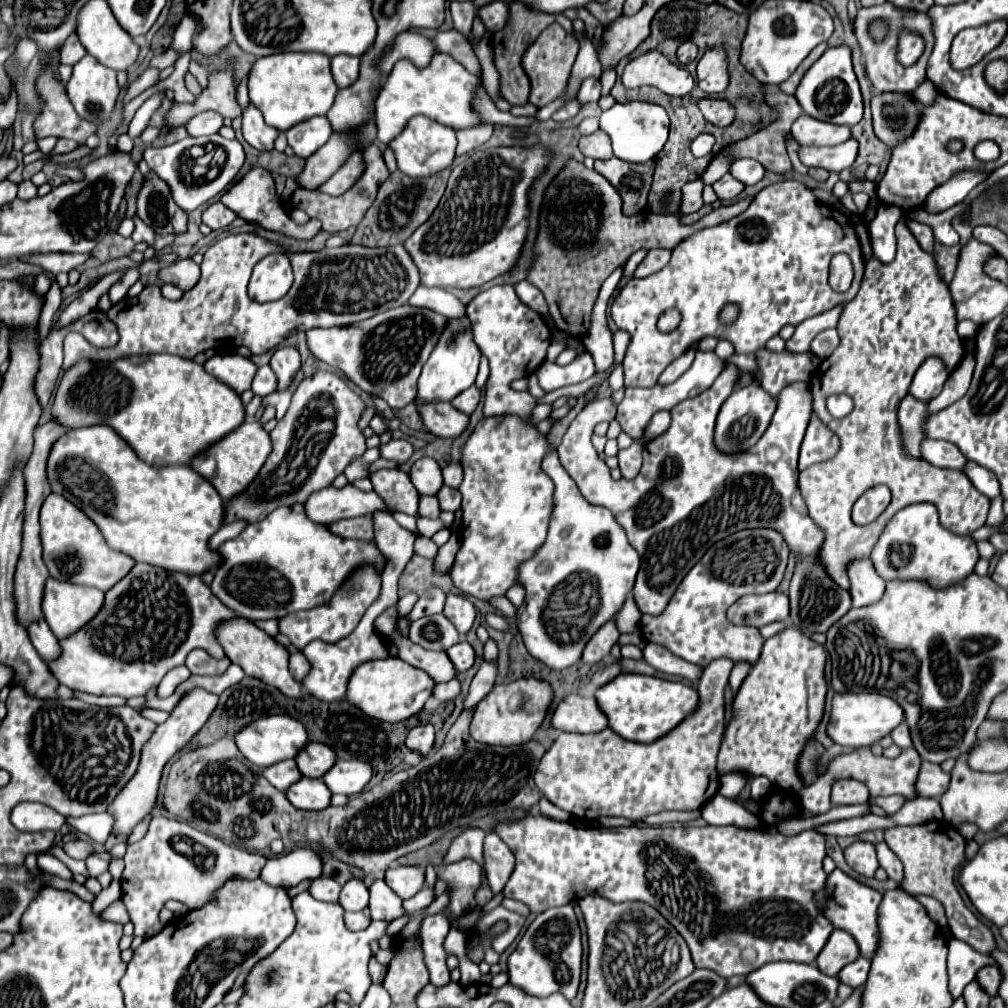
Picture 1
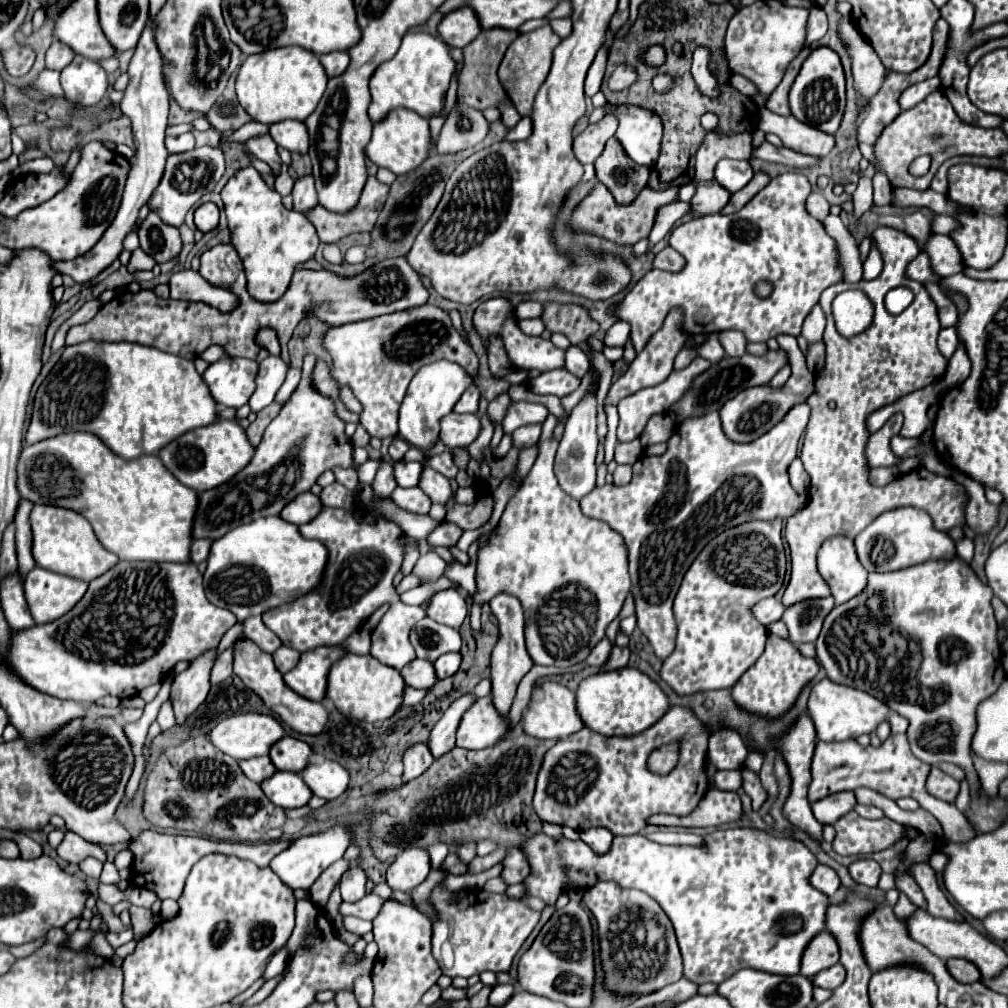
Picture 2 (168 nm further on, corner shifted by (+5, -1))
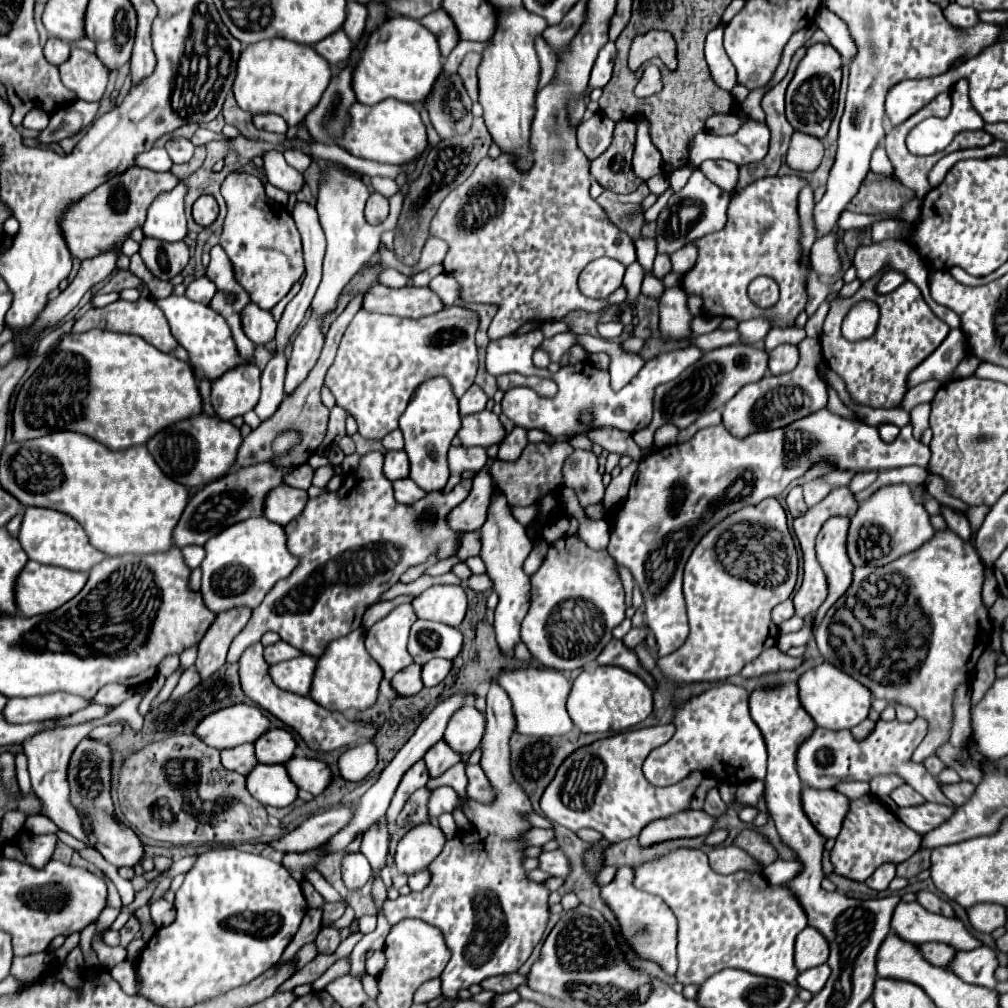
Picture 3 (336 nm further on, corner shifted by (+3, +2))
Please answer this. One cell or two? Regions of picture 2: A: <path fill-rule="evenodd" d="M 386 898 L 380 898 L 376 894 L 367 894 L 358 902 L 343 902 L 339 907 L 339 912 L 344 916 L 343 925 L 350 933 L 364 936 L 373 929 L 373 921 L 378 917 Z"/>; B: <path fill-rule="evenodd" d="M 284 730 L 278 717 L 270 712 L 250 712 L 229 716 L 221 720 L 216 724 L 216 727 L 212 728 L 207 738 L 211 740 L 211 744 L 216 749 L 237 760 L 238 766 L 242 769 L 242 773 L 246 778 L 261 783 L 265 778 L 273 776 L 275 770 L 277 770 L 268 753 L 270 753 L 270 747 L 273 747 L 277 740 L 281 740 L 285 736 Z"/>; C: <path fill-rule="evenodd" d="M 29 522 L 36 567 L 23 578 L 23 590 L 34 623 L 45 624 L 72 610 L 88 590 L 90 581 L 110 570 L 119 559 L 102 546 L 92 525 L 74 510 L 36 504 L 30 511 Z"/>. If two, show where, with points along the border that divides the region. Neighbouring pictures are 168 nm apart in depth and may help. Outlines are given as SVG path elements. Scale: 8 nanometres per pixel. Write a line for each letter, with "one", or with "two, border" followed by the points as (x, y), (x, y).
A: two, border (344, 917), (350, 914), (372, 921)
B: two, border (267, 756), (256, 755), (237, 761)
C: two, border (36, 565), (70, 575), (77, 579), (83, 579), (88, 583)

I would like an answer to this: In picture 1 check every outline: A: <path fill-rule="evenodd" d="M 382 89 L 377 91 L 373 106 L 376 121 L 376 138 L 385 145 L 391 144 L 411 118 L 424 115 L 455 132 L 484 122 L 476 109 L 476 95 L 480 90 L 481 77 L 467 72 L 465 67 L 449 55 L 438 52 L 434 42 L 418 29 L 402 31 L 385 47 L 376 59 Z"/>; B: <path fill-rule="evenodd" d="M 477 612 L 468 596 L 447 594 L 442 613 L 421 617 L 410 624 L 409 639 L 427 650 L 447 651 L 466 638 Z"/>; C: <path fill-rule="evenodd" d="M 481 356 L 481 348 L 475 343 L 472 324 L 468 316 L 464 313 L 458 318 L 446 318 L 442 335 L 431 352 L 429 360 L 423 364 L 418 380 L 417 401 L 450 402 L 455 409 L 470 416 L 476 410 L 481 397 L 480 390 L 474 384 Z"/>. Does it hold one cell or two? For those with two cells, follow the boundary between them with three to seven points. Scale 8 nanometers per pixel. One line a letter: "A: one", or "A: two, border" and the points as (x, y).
A: two, border (437, 51), (424, 67), (418, 67), (407, 59), (399, 60), (381, 81)
B: two, border (442, 614), (455, 627), (461, 638)
C: two, border (474, 384), (462, 390), (449, 401)

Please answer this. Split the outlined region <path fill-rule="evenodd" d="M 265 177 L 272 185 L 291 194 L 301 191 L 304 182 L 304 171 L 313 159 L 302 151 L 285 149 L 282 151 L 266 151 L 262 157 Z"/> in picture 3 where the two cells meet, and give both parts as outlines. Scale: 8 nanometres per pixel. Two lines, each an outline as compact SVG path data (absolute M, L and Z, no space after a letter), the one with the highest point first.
M285 149L283 152L284 157L286 158L286 162L288 165L291 165L298 171L299 173L303 173L308 169L310 163L313 159L309 157L309 155L305 155L302 151L298 151L295 149Z
M266 151L262 159L264 160L263 171L269 183L288 194L301 191L305 184L303 173L288 165L282 151Z

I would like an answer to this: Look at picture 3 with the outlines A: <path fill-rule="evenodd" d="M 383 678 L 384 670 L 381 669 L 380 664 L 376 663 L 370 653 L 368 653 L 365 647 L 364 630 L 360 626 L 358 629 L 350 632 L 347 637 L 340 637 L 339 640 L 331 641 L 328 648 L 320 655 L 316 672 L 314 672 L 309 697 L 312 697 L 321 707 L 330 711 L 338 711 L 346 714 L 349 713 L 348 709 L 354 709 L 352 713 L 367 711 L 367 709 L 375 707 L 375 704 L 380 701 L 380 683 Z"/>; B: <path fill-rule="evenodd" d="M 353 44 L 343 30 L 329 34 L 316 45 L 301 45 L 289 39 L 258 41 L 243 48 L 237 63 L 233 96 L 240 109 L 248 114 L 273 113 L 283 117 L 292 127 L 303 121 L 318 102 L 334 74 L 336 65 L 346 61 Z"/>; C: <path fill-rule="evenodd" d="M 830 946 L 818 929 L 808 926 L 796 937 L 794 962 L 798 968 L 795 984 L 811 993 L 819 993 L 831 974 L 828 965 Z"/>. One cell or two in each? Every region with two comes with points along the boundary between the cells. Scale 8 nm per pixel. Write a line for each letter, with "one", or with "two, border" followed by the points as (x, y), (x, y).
A: one
B: two, border (313, 46), (323, 58), (333, 69)
C: two, border (826, 962), (807, 968), (799, 973)

